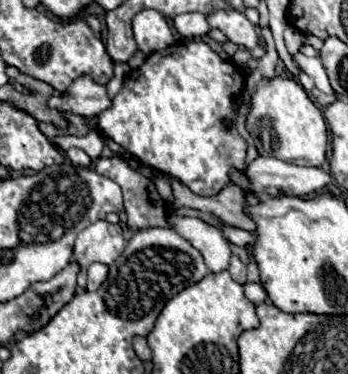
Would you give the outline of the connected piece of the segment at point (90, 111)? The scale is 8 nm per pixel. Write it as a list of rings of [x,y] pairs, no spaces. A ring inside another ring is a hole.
[[[82,76],[72,82],[72,86],[62,94],[62,98],[54,98],[50,106],[64,112],[80,114],[84,118],[92,118],[110,108],[110,98],[106,94],[106,86],[98,86],[90,76]]]

